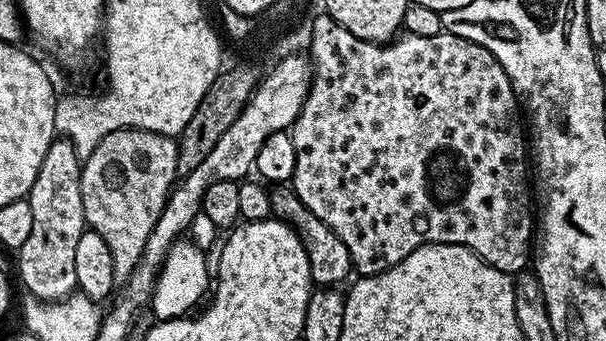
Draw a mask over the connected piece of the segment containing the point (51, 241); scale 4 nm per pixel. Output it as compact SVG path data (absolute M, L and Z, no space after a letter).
M71 138L53 139L46 149L46 157L42 157L38 177L34 177L34 185L26 196L34 213L34 226L30 229L30 237L26 237L26 245L22 245L18 252L20 279L27 294L37 299L65 299L77 290L74 252L78 237L82 237L86 229L80 188L81 166L82 156Z

